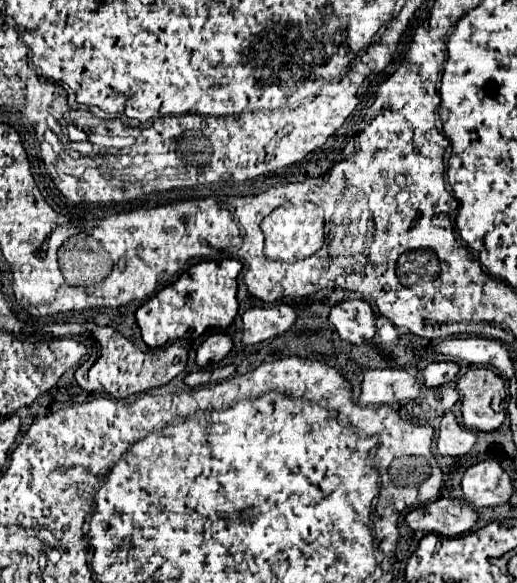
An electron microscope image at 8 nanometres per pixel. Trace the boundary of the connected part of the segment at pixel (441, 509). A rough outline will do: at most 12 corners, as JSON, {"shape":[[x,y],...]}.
{"shape":[[437,499],[407,513],[413,531],[467,533],[477,511],[461,499]]}

